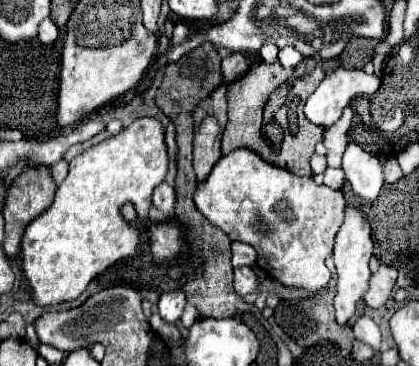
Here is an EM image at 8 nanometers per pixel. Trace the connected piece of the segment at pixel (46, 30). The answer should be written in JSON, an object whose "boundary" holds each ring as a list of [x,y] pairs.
{"boundary":[[[45,19],[41,25],[39,25],[39,41],[43,45],[51,45],[57,41],[57,35],[59,35],[59,29],[57,25],[51,21],[51,19]]]}

